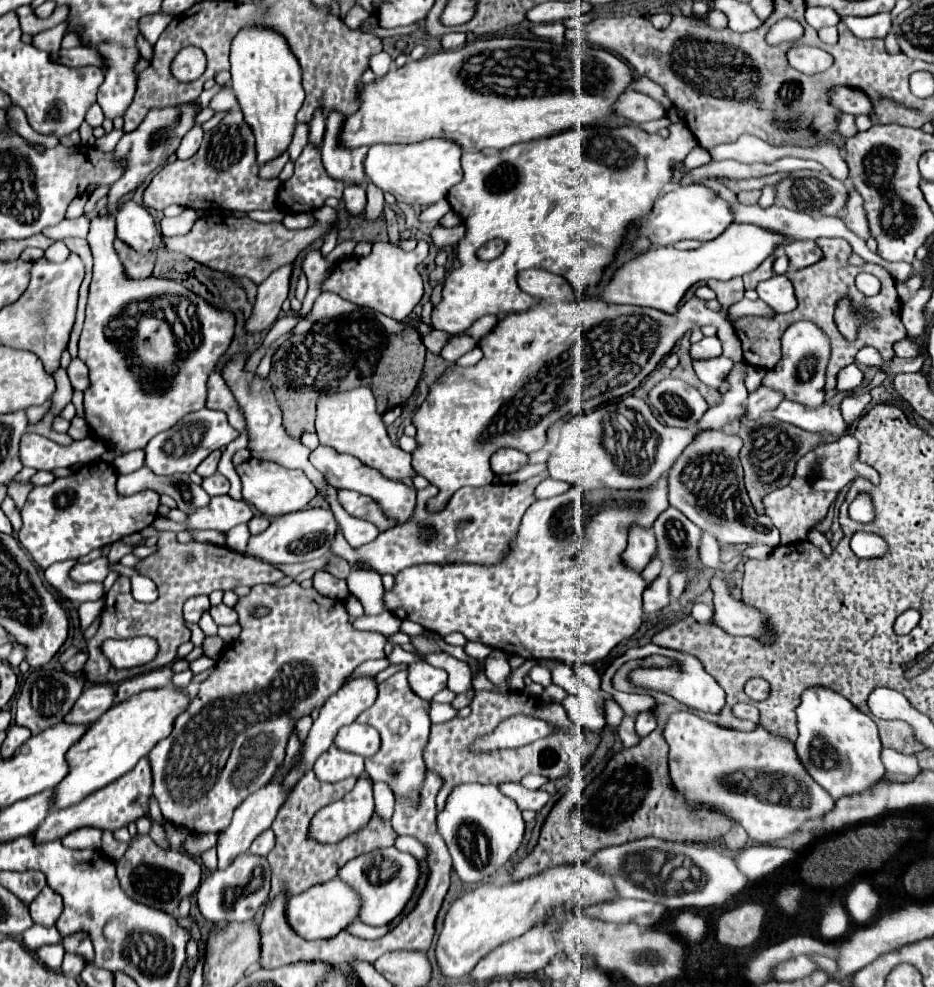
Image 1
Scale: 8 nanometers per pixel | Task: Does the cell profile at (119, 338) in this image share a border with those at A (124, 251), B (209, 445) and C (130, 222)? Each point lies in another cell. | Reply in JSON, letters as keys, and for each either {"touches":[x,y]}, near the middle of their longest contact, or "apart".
{"A":{"touches":[123,264]},"B":{"touches":[173,426]},"C":{"touches":[115,226]}}

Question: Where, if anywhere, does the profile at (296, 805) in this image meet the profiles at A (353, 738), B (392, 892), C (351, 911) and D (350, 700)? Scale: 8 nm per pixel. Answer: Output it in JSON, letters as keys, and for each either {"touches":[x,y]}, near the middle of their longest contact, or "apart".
{"A":"apart","B":{"touches":[360,855]},"C":{"touches":[313,885]},"D":{"touches":[303,775]}}

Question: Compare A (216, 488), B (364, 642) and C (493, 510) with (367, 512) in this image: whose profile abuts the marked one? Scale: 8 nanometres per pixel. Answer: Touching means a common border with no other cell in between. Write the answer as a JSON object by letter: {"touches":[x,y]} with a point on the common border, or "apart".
{"A":"apart","B":"apart","C":{"touches":[388,529]}}

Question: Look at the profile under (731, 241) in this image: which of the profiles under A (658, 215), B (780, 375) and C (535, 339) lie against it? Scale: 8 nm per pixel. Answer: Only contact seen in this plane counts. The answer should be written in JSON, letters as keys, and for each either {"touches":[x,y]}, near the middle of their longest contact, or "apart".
{"A":{"touches":[719,234]},"B":"apart","C":{"touches":[639,306]}}

